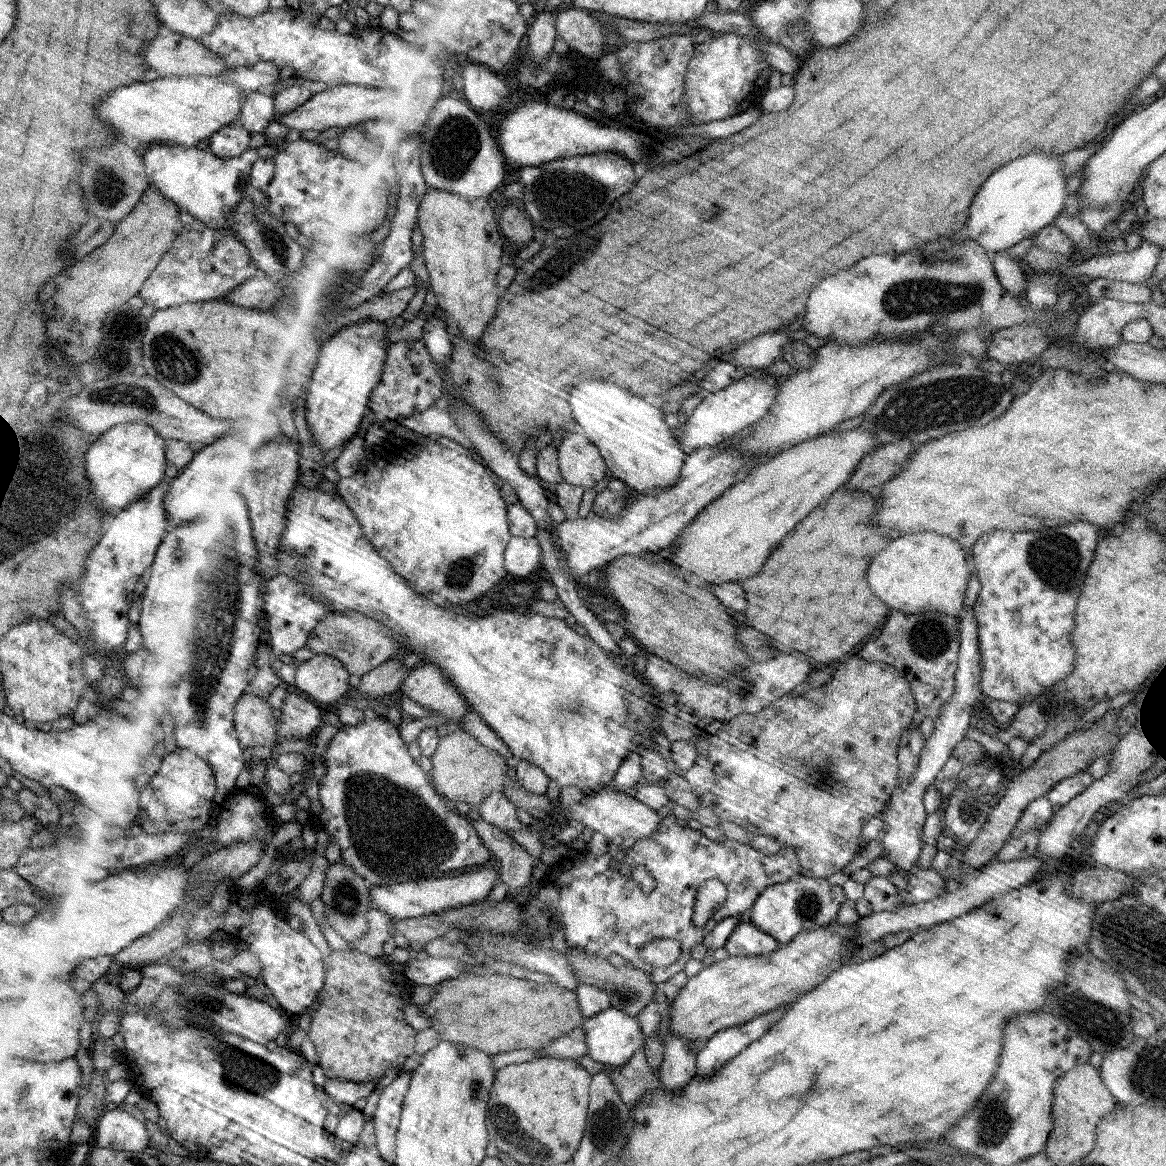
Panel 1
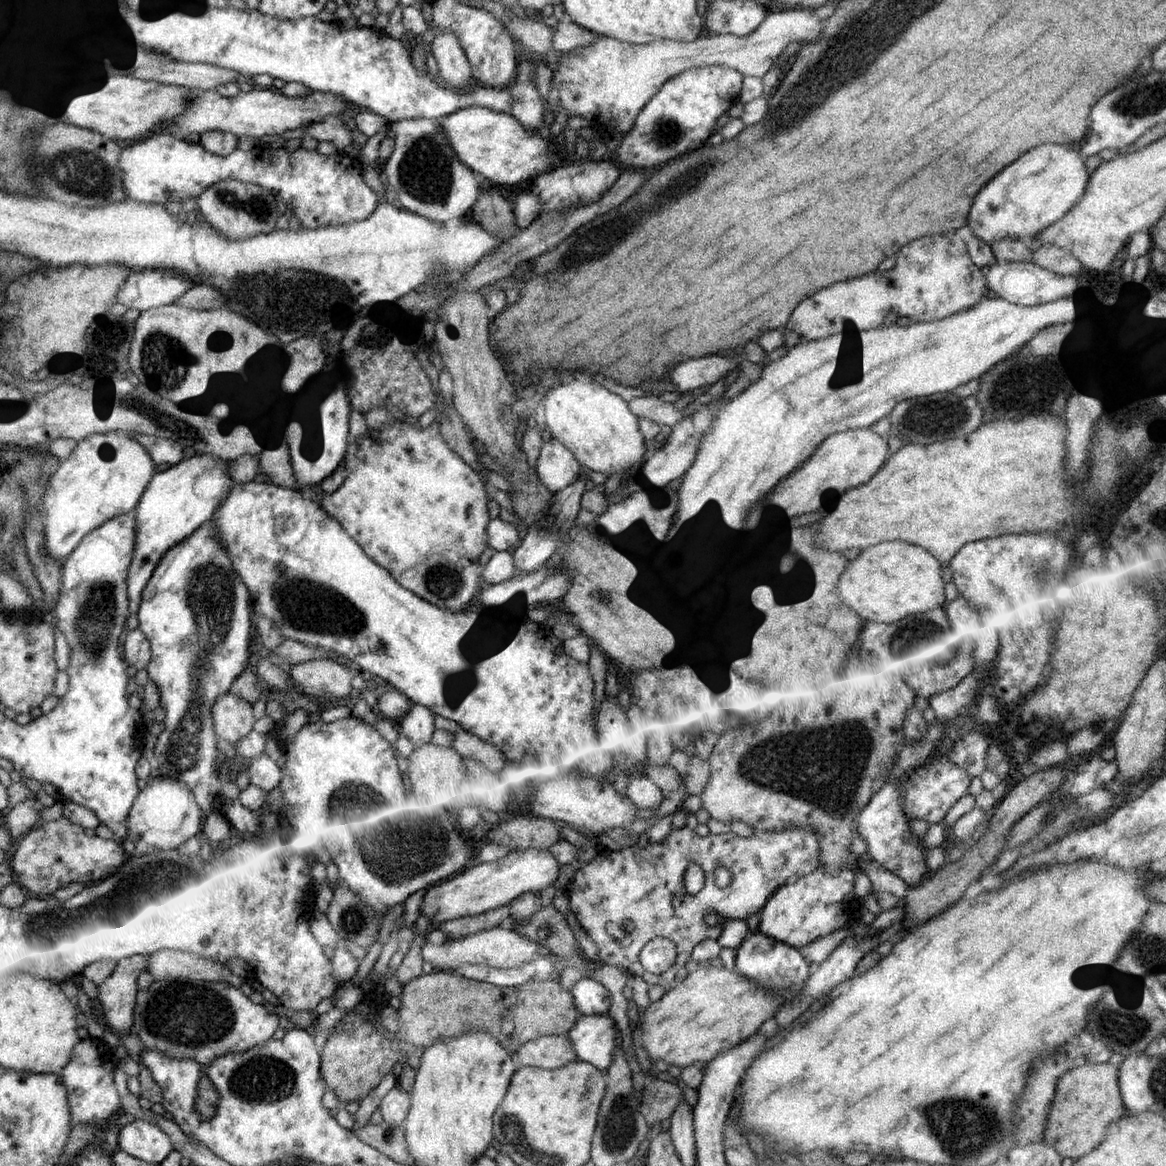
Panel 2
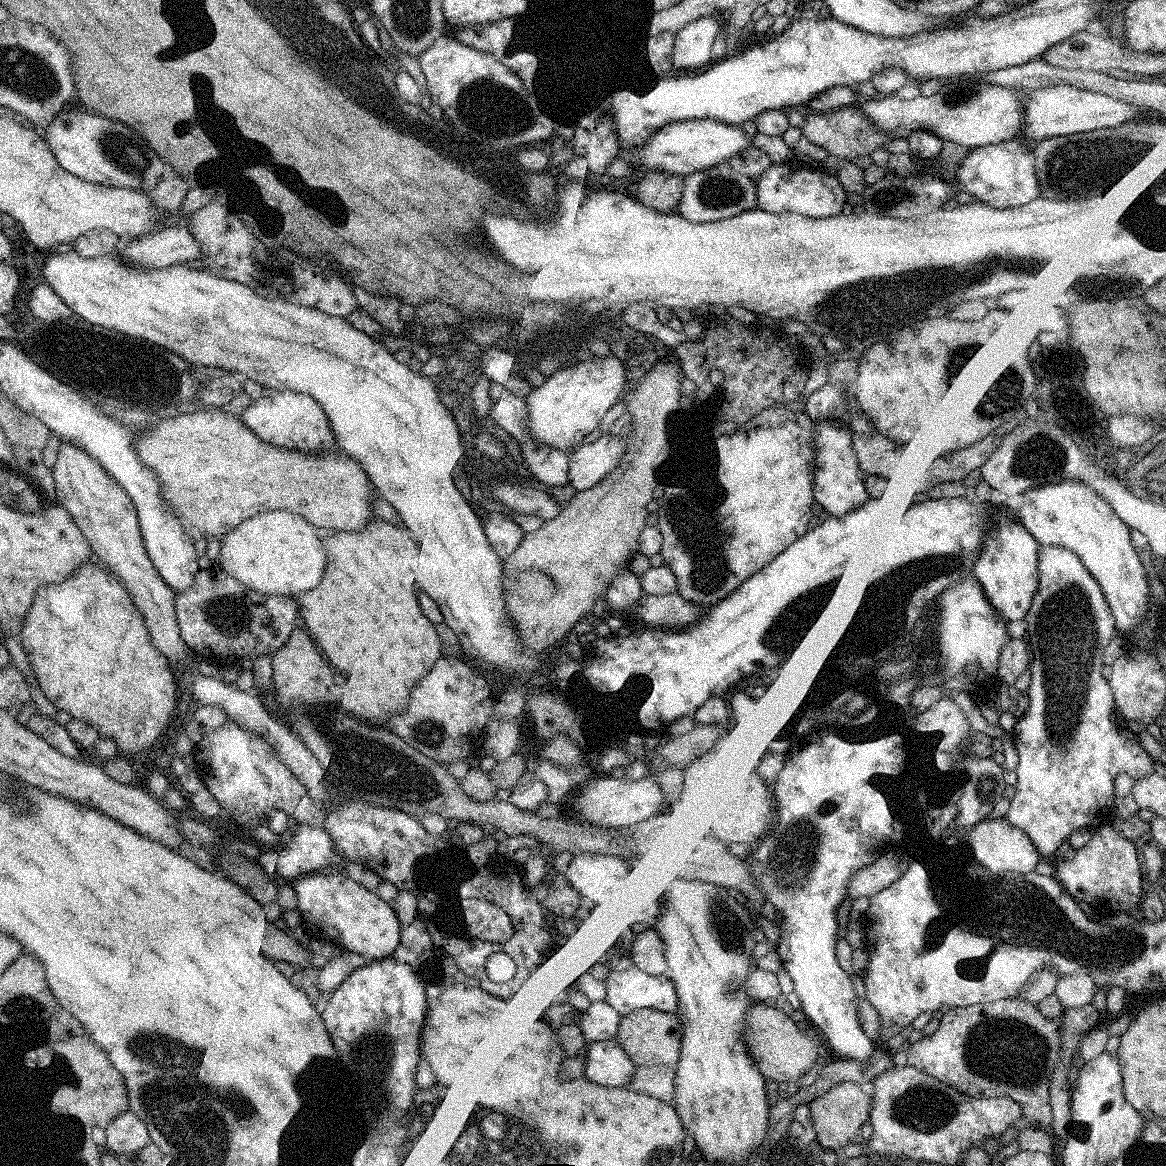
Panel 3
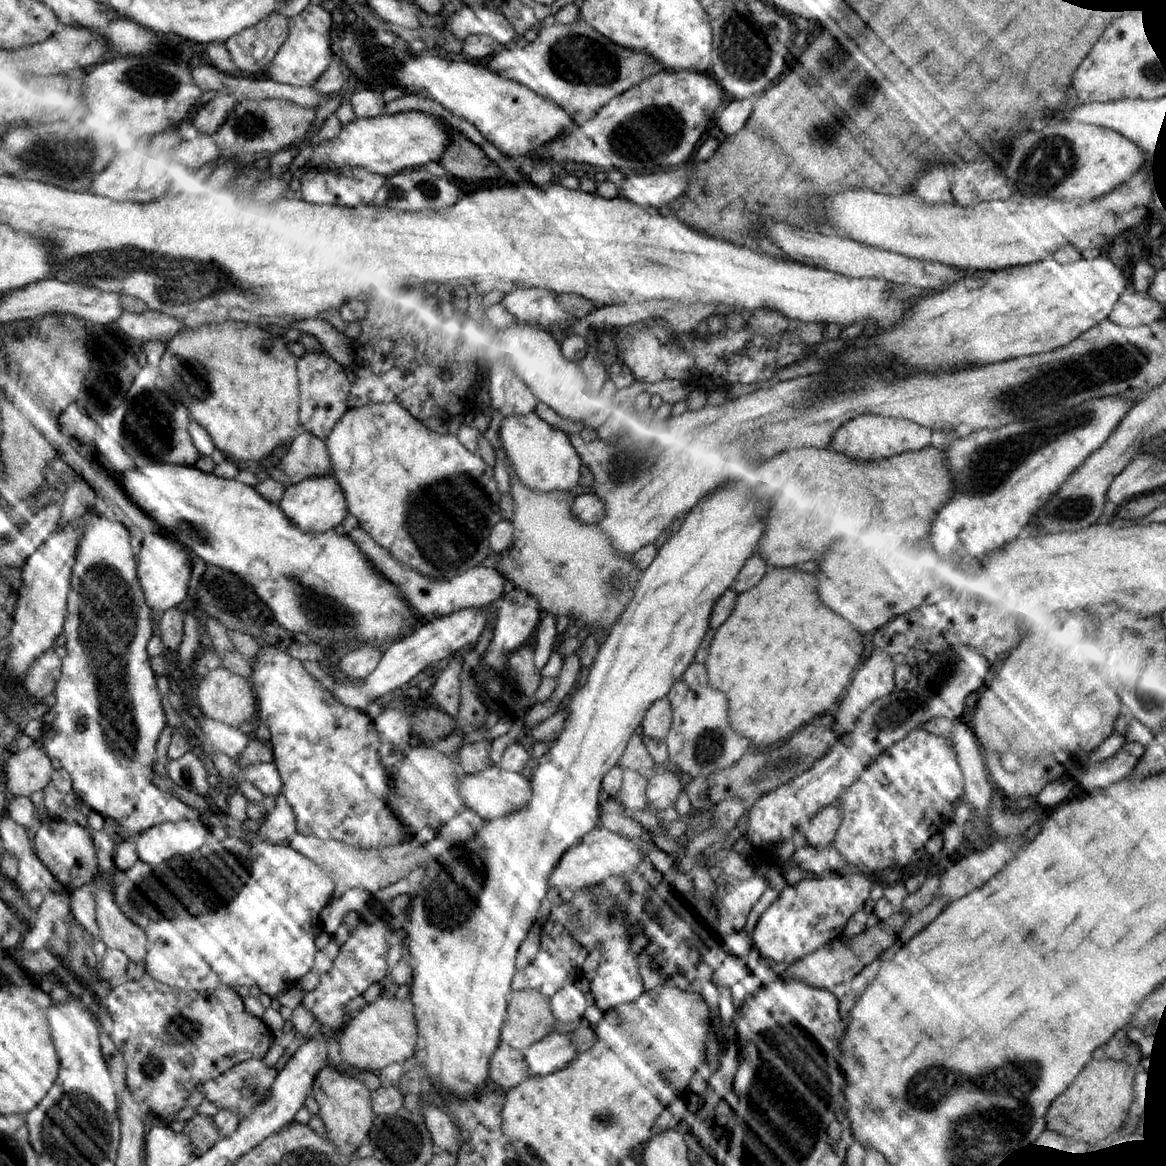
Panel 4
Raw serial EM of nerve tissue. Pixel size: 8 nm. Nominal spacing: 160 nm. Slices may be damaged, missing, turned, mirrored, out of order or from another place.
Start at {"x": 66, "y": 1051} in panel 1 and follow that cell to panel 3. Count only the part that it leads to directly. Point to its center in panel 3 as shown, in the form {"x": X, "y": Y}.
{"x": 1165, "y": 1073}

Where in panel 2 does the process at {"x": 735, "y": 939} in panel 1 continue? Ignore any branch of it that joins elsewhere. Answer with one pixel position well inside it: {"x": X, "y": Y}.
{"x": 779, "y": 968}

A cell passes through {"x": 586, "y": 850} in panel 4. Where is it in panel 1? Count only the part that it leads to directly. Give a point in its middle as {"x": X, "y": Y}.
{"x": 418, "y": 898}

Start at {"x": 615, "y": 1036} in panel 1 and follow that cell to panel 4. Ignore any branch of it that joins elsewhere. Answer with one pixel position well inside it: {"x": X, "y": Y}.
{"x": 551, "y": 1054}

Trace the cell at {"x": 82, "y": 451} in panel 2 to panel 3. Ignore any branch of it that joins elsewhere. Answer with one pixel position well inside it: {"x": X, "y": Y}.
{"x": 1065, "y": 515}

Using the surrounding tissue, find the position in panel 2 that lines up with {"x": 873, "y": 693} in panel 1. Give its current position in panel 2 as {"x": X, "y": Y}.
{"x": 879, "y": 695}

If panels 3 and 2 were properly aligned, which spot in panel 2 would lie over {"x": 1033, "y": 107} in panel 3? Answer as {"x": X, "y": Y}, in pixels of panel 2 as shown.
{"x": 109, "y": 100}

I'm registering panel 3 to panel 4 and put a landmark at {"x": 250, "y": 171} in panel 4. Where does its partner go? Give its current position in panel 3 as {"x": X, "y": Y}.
{"x": 892, "y": 184}

